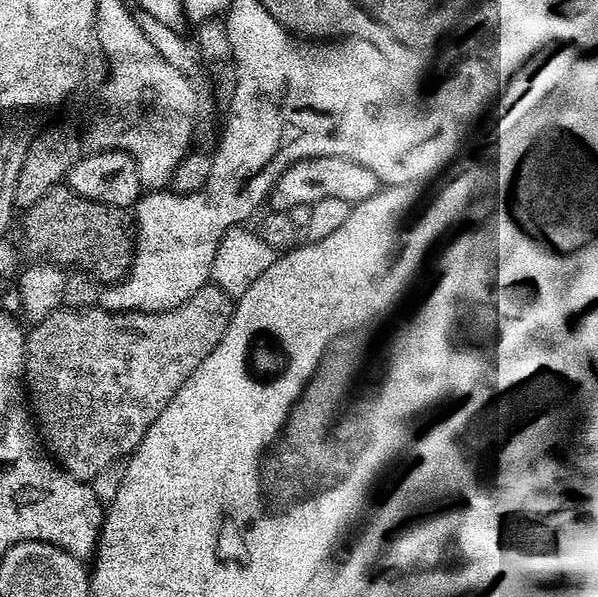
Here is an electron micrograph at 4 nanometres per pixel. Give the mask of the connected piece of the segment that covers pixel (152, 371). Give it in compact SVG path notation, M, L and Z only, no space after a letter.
M200 287L197 292L194 294L190 294L186 297L182 302L175 304L173 308L137 308L135 306L105 306L99 302L93 302L90 304L65 304L63 302L59 304L55 304L50 310L46 312L44 317L40 320L33 320L31 323L27 325L28 329L23 329L21 338L20 338L20 375L18 377L19 383L22 385L22 392L23 395L26 397L26 404L27 407L30 409L30 416L33 421L36 420L40 423L40 436L38 432L38 440L39 443L42 445L44 443L43 451L47 453L50 457L52 455L51 463L55 465L59 471L63 472L64 475L68 476L71 480L75 480L77 482L87 482L92 479L93 476L97 476L100 472L107 472L113 466L112 463L115 462L122 462L125 458L130 454L130 450L136 443L138 442L138 438L142 438L142 434L146 430L146 426L150 426L150 422L154 422L154 418L157 416L158 413L162 410L162 406L166 406L166 402L170 402L170 394L174 394L174 390L178 390L178 386L182 382L184 378L188 374L190 374L192 368L195 366L195 363L198 362L200 358L204 354L206 354L206 350L210 350L210 346L214 342L216 338L223 332L223 326L227 322L227 318L229 315L229 305L225 303L224 300L220 298L215 292L209 290L207 287Z

